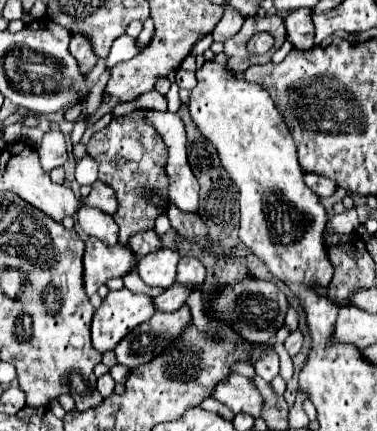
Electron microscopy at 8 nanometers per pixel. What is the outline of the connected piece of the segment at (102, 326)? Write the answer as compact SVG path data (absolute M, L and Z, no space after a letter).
M120 289L120 291L110 291L108 297L102 301L102 305L96 309L94 319L92 319L92 343L98 351L112 351L118 341L130 333L134 327L138 327L140 323L148 321L152 315L156 313L154 309L154 299L150 295L136 295L128 289Z

